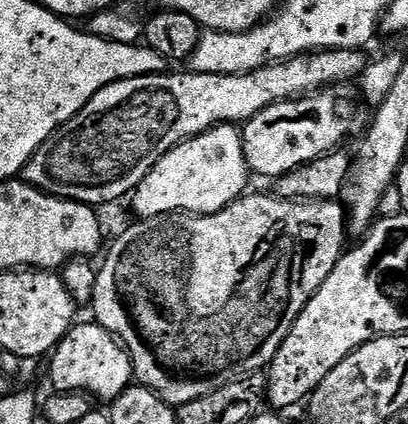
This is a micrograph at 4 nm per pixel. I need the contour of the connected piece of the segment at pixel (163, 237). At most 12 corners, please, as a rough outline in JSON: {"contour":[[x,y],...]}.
{"contour":[[334,199],[139,219],[94,322],[173,408],[270,367]]}

